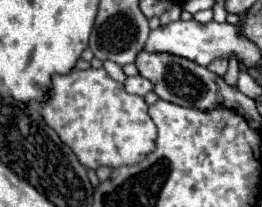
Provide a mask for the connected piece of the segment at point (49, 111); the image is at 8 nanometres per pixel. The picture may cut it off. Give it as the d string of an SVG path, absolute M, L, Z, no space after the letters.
M75 68L65 76L53 76L53 86L41 110L43 120L61 136L61 142L73 148L85 168L139 164L155 148L157 128L147 112L147 102L125 92L123 84L115 82L105 68Z

